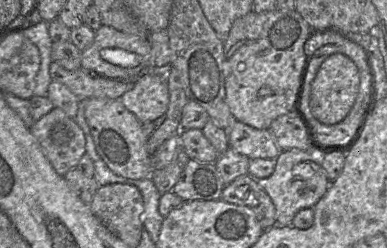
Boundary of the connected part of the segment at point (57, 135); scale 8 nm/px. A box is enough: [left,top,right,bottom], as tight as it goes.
[30,107,86,176]

